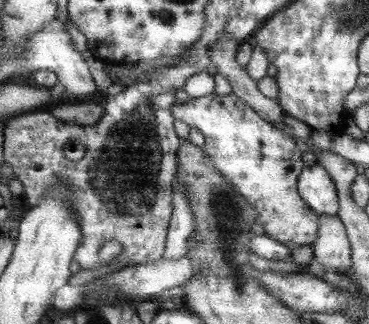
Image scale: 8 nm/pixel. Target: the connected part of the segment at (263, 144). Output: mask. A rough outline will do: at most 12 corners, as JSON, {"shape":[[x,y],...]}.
{"shape":[[242,98],[172,104],[266,236],[311,247],[292,138]]}

